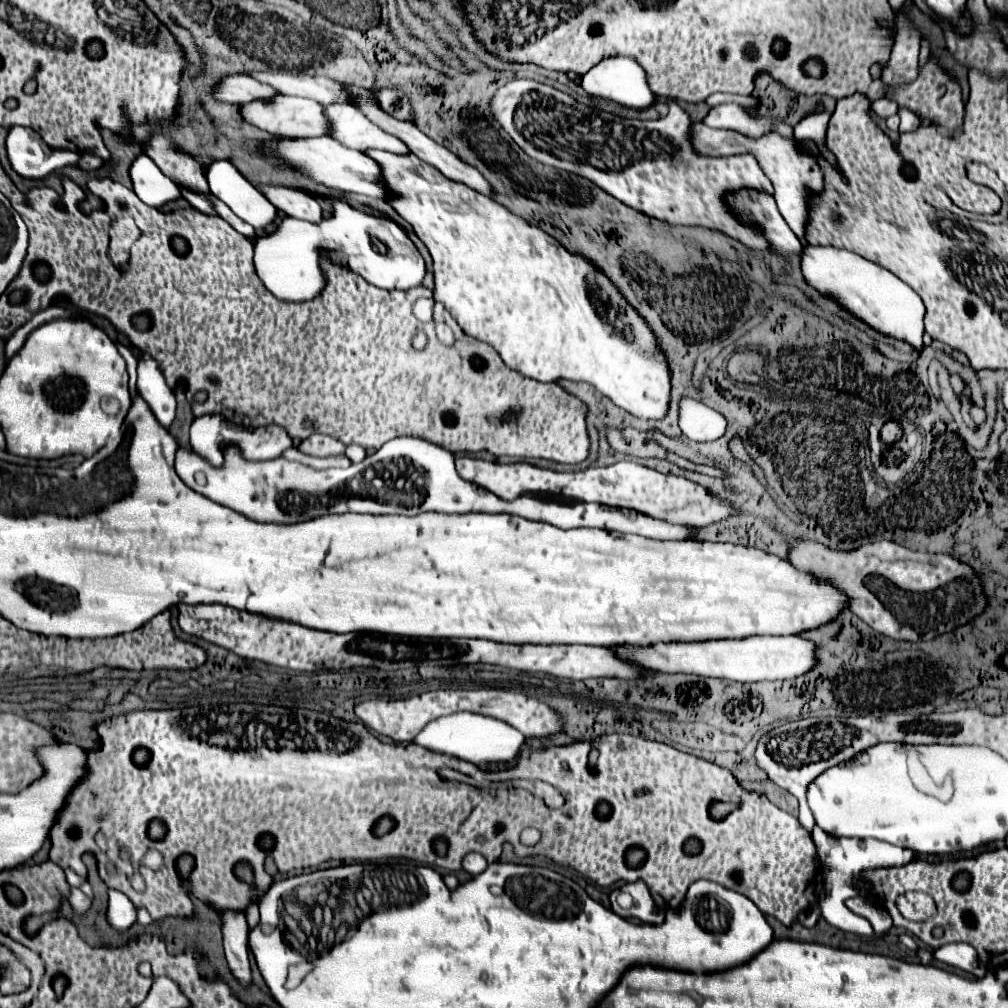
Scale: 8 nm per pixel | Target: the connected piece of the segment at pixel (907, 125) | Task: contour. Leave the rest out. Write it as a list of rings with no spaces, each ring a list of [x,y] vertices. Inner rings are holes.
[[[900,108],[900,126],[899,132],[914,132],[922,126],[922,118],[918,114],[914,114],[912,110],[908,108]]]

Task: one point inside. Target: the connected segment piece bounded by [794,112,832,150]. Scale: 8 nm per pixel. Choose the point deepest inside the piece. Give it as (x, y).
(812, 127)

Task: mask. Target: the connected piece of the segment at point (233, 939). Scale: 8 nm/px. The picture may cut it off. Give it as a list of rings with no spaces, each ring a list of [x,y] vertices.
[[[222,912],[222,934],[224,934],[224,952],[232,976],[248,988],[252,984],[250,962],[248,962],[248,924],[244,912]]]

